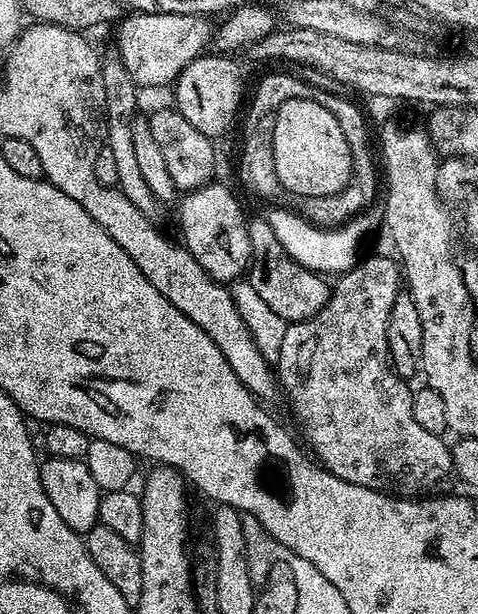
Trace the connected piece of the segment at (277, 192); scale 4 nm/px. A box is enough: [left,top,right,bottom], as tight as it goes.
[239,93,378,228]

